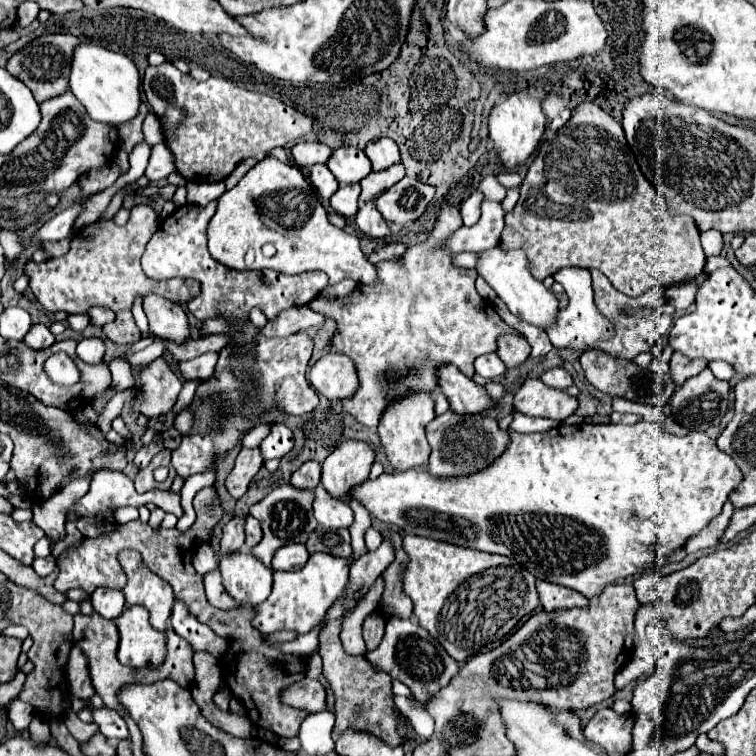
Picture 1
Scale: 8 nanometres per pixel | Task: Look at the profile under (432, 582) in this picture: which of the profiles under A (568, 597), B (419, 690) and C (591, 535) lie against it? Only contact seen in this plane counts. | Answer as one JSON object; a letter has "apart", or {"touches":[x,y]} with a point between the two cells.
{"A":{"touches":[537,594]},"B":{"touches":[436,640]},"C":{"touches":[477,550]}}

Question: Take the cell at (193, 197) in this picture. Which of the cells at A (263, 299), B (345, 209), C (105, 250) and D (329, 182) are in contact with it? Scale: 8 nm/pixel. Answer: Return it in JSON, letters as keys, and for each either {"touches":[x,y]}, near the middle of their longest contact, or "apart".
{"A":{"touches":[201,206]},"B":"apart","C":"apart","D":"apart"}

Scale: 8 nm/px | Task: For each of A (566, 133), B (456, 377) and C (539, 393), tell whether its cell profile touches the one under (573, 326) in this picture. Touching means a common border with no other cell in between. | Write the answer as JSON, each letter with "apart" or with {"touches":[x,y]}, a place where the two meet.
{"A":{"touches":[570,267]},"B":"apart","C":"apart"}

